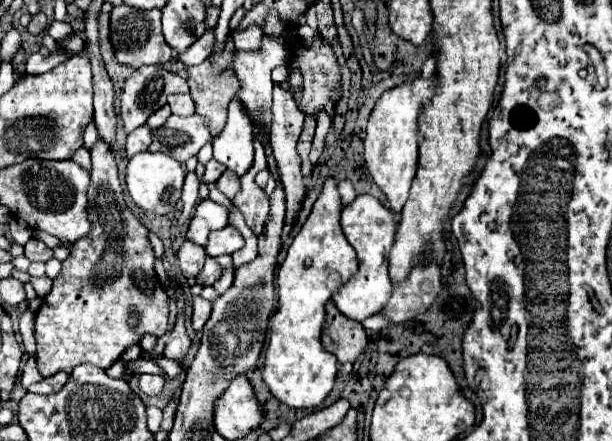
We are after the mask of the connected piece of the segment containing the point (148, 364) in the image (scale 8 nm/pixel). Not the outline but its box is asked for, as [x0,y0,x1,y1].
[128,359,164,375]

